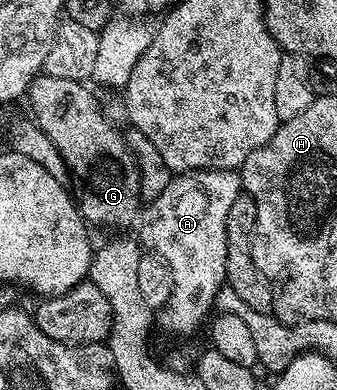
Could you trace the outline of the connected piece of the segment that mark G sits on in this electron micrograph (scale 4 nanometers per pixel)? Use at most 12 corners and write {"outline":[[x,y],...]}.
{"outline":[[40,74],[32,118],[90,228],[143,207],[125,136],[82,81]]}

